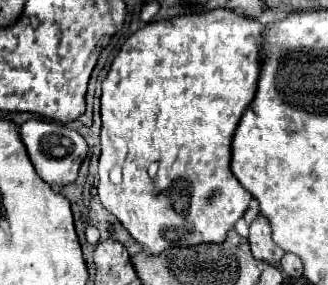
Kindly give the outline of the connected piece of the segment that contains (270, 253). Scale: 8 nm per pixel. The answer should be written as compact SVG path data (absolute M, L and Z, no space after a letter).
M261 214L249 226L249 244L251 244L251 252L253 252L253 256L257 260L265 260L265 262L269 262L273 266L277 266L281 262L283 254L285 254L273 242L273 238L271 238L271 224Z

